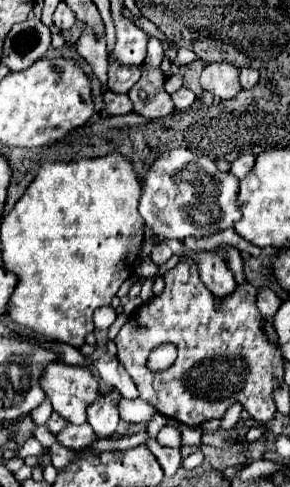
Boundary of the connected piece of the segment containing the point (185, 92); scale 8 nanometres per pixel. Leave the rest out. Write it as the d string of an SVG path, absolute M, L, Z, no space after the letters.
M180 87L176 93L172 93L172 101L174 101L174 105L178 107L178 109L184 109L184 107L188 107L190 103L192 103L192 91L190 89L186 89L186 87Z

